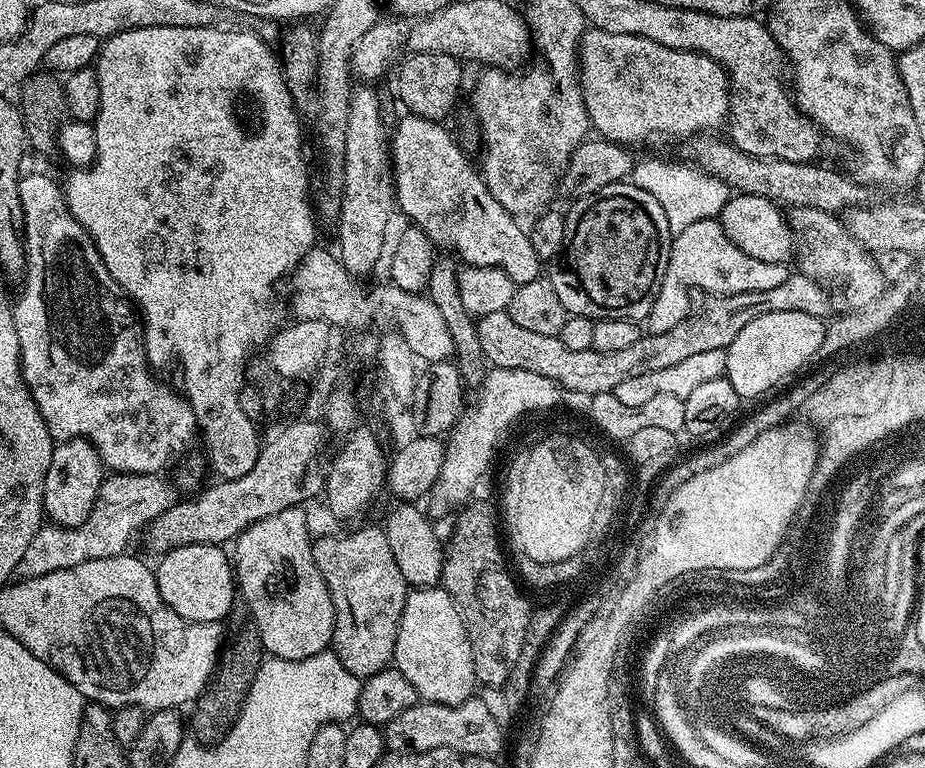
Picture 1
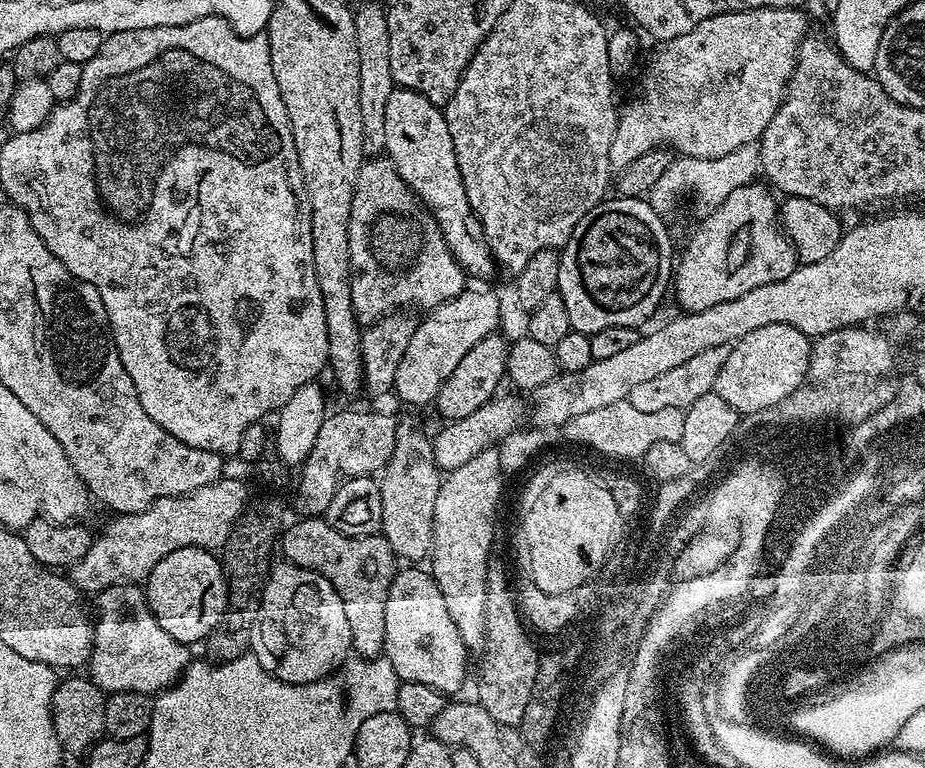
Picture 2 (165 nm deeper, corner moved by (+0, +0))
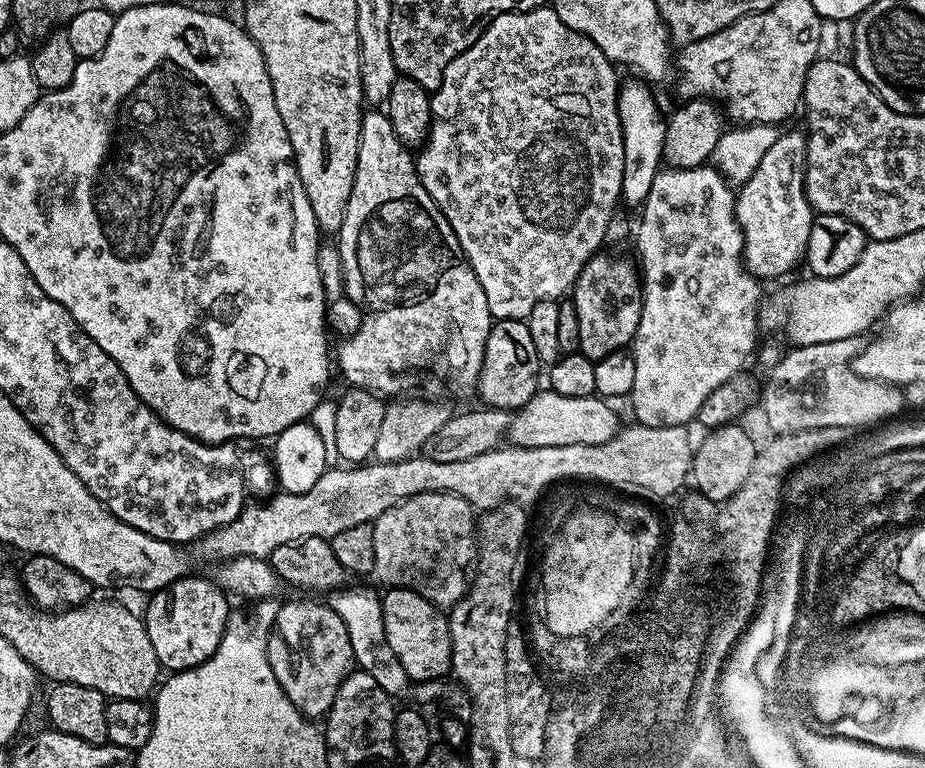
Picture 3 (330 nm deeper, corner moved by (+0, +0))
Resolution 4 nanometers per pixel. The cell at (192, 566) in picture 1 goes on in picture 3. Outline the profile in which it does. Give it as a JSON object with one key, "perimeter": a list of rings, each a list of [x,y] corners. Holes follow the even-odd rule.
{"perimeter":[[[194,574],[184,575],[147,597],[148,609],[142,612],[142,619],[161,669],[169,668],[167,671],[175,674],[209,660],[224,633],[224,598],[226,592],[218,583]]]}

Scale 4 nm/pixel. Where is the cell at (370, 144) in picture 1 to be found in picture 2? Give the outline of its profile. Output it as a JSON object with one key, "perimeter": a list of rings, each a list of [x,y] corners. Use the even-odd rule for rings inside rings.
{"perimeter":[[[364,4],[354,12],[354,34],[358,42],[358,106],[362,110],[364,150],[376,158],[386,142],[386,101],[393,90],[390,74],[390,30],[386,30],[387,11],[376,4]]]}

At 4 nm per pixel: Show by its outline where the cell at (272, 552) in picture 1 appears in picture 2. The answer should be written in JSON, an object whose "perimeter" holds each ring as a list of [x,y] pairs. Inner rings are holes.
{"perimeter":[[[277,559],[268,570],[268,581],[260,592],[258,635],[254,654],[260,665],[287,684],[309,684],[331,676],[352,652],[350,625],[338,590],[322,574]]]}

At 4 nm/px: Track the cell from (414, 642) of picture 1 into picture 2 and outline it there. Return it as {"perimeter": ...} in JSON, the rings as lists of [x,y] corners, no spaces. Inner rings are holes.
{"perimeter":[[[404,566],[399,569],[390,586],[390,594],[386,598],[386,642],[383,655],[392,663],[394,670],[404,682],[422,682],[422,686],[430,686],[445,694],[456,692],[464,684],[468,676],[468,659],[470,653],[462,642],[462,634],[450,618],[450,610],[446,608],[446,598],[442,598],[442,590],[438,590],[436,580],[431,571],[424,572],[420,566]]]}

